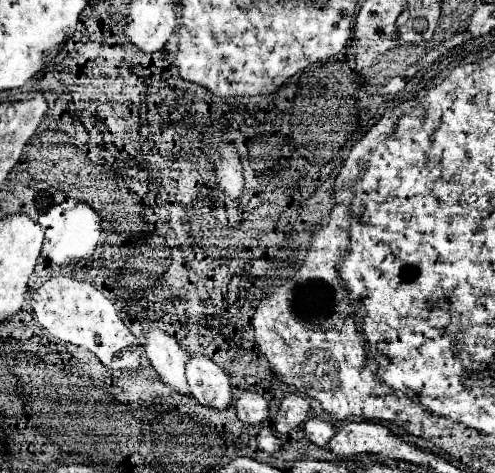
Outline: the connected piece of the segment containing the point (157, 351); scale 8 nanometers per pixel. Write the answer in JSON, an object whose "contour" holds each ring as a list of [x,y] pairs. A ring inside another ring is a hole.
{"contour":[[[144,340],[144,354],[148,362],[154,366],[156,374],[176,388],[180,394],[190,394],[188,382],[184,376],[184,366],[188,360],[188,352],[184,352],[178,342],[172,340]]]}

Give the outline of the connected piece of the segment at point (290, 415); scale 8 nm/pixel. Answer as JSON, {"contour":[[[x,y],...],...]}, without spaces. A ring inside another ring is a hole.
{"contour":[[[286,394],[280,400],[280,408],[278,408],[276,418],[274,418],[274,430],[278,434],[292,432],[294,428],[298,428],[306,420],[308,410],[310,410],[310,406],[308,406],[304,396],[300,396],[300,394]]]}

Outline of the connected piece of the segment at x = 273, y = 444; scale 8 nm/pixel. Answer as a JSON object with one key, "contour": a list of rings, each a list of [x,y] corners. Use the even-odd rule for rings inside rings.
{"contour":[[[262,426],[262,428],[260,428],[260,432],[258,432],[258,436],[256,436],[256,442],[258,442],[258,448],[264,450],[264,452],[268,452],[268,454],[278,452],[280,446],[282,446],[280,436],[276,436],[270,426]]]}

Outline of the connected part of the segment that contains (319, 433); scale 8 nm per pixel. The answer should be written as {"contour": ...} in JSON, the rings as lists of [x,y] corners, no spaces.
{"contour":[[[312,414],[312,416],[306,420],[306,424],[304,424],[304,434],[306,434],[306,438],[312,440],[314,444],[326,446],[328,440],[330,440],[330,436],[336,434],[336,428],[334,428],[332,422],[320,420],[320,418],[316,418],[316,416]]]}

